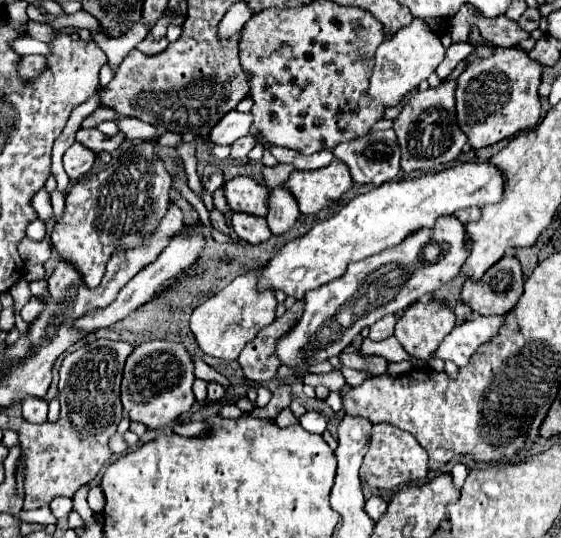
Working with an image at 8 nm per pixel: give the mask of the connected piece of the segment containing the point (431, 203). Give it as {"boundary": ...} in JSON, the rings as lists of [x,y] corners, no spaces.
{"boundary":[[[489,160],[457,164],[455,168],[421,178],[385,182],[349,200],[339,214],[315,224],[305,236],[287,242],[261,270],[259,288],[283,290],[287,296],[301,300],[305,292],[343,276],[349,262],[359,262],[385,248],[393,248],[409,234],[421,228],[433,228],[437,218],[453,216],[461,208],[497,204],[503,192],[505,176]]]}

